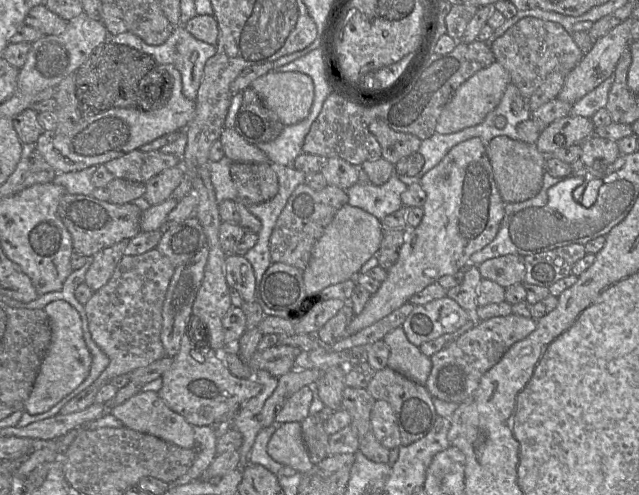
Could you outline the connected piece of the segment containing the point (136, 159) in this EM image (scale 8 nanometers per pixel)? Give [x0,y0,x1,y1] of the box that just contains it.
[104,151,181,184]

